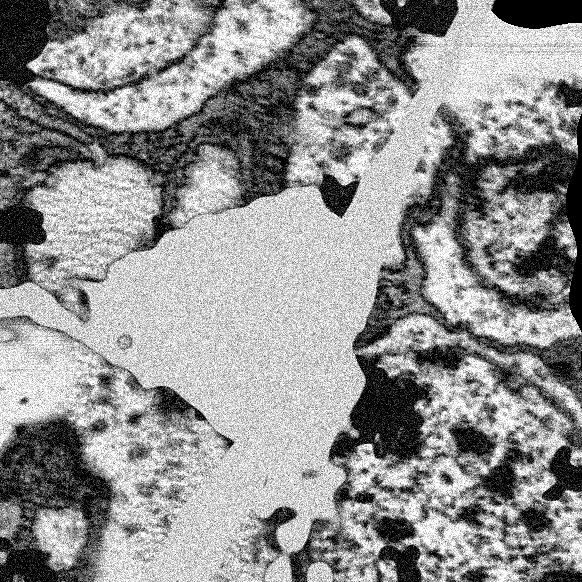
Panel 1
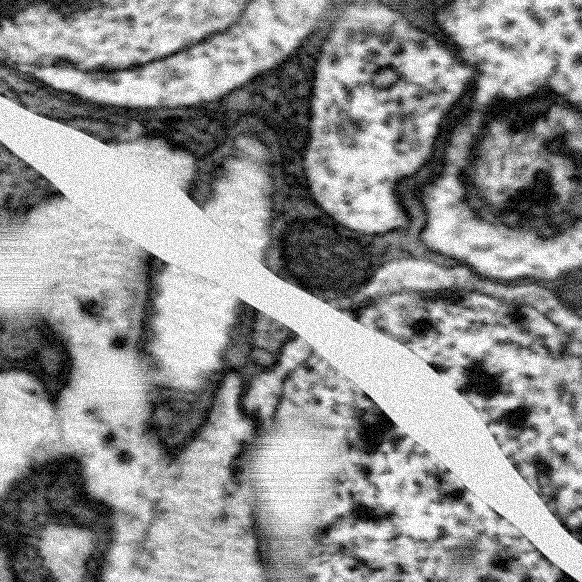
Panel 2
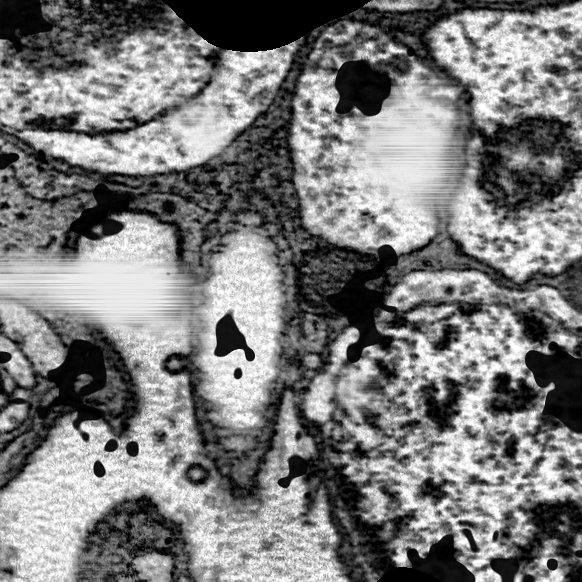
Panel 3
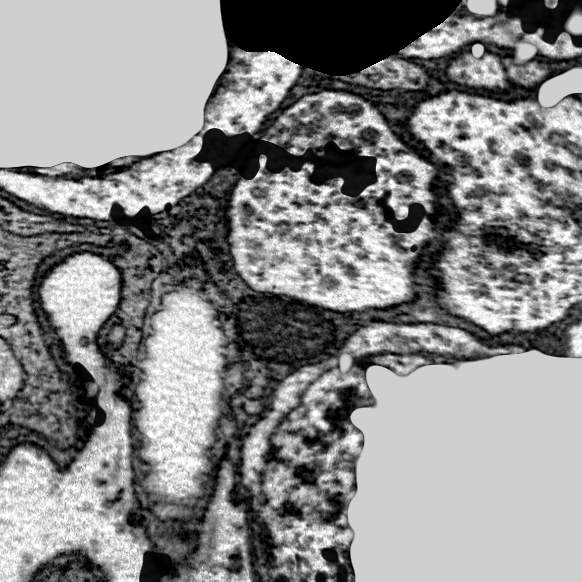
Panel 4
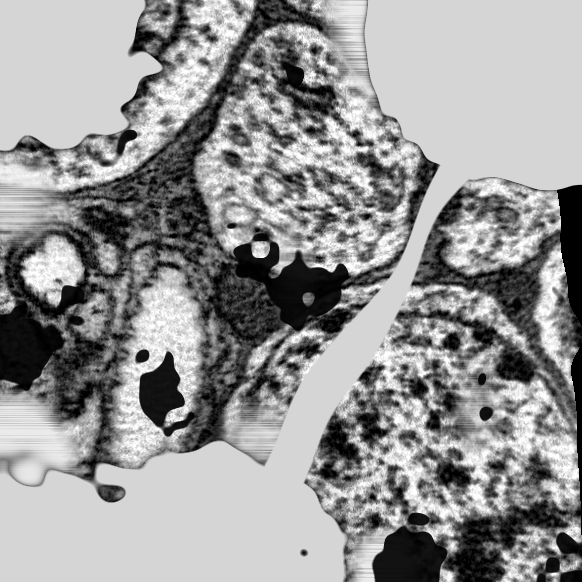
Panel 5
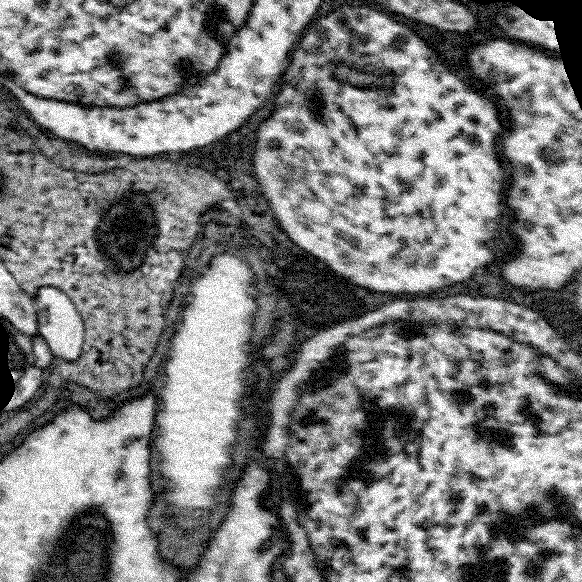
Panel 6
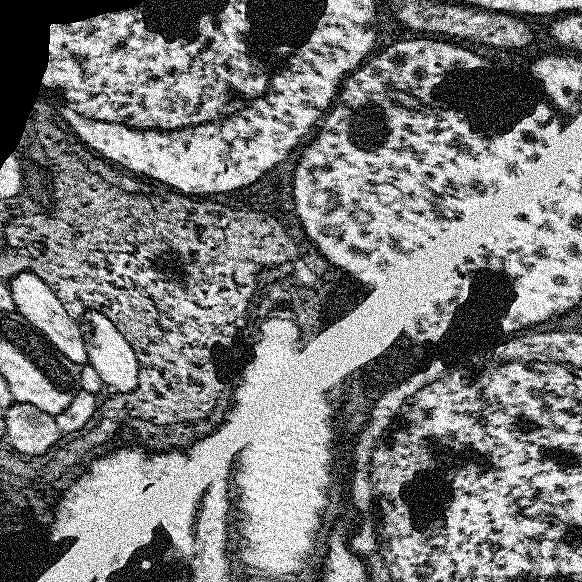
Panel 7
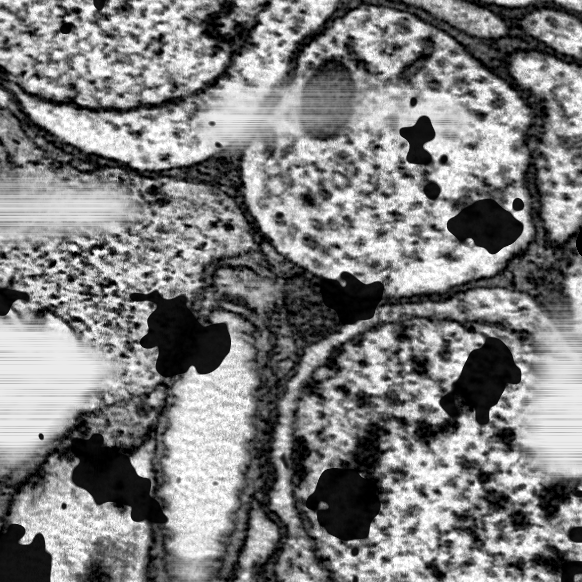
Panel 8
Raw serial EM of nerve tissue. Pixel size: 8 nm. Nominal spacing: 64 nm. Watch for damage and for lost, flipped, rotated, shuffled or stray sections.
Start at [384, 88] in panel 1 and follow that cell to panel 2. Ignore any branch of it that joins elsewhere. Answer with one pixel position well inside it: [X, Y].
[360, 143]

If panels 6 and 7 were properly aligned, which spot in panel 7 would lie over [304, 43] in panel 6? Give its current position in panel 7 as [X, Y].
[358, 81]

